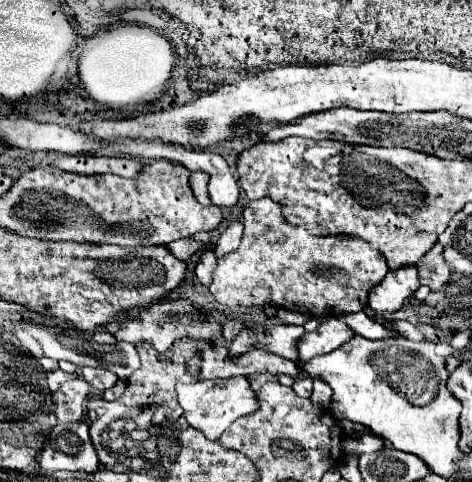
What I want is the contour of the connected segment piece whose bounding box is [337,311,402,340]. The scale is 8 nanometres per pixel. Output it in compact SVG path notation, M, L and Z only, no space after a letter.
M363 311L354 314L339 315L337 318L348 325L355 334L368 339L402 338L402 336L389 331L381 324L368 318Z

